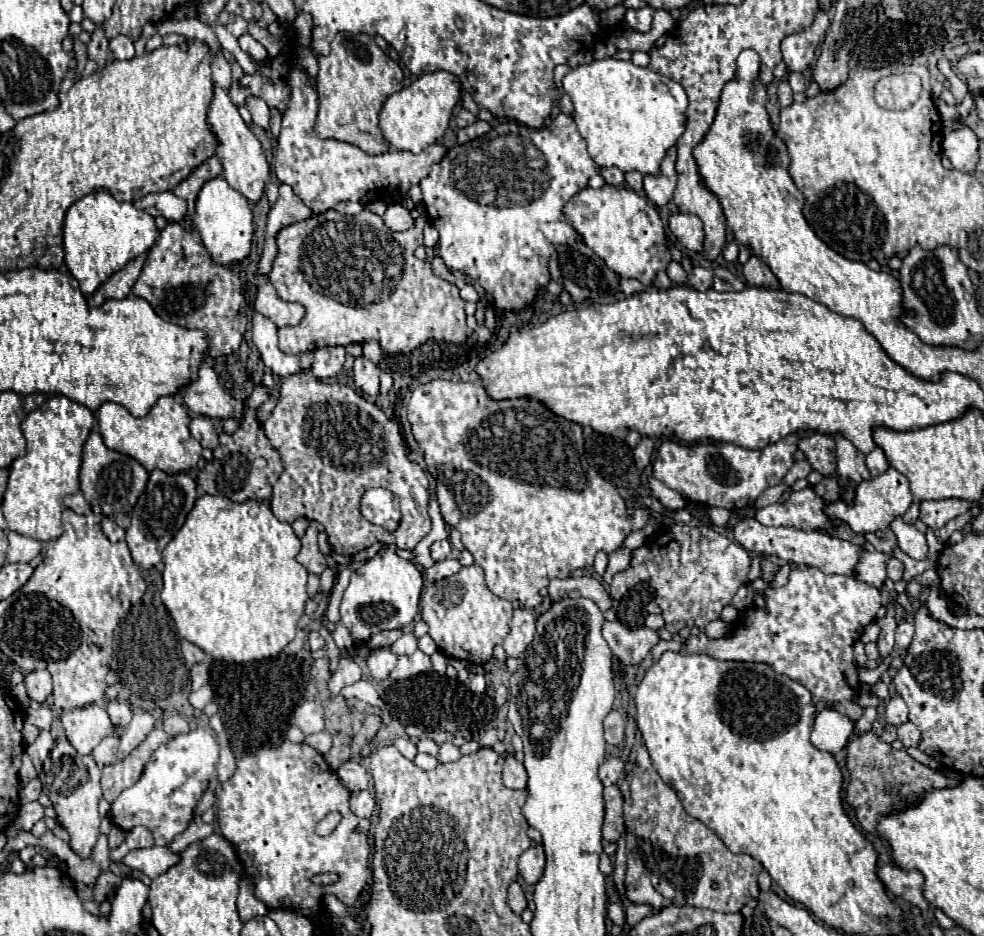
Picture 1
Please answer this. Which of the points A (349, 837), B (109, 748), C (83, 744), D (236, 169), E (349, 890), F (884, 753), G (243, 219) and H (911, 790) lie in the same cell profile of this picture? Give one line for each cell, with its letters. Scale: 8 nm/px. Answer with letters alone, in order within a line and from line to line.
A E
B
C
D
F H
G

